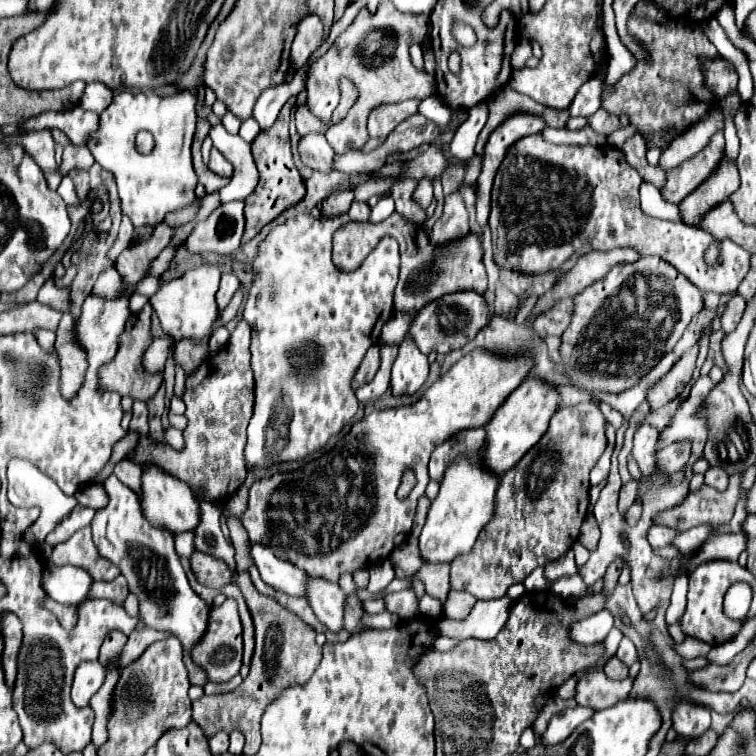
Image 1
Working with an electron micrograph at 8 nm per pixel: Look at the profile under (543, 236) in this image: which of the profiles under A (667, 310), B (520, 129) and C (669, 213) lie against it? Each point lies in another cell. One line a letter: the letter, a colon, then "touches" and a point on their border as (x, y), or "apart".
A: touches (676, 269)
B: touches (506, 154)
C: touches (649, 215)

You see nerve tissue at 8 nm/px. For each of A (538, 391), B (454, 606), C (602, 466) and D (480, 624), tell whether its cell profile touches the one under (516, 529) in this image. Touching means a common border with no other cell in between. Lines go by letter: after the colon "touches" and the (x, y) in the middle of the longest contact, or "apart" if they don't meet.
A: touches (531, 447)
B: touches (467, 592)
C: touches (595, 463)
D: touches (492, 599)

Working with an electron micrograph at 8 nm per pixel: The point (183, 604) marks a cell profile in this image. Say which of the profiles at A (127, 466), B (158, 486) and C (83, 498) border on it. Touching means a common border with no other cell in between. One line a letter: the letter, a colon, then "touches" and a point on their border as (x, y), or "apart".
A: touches (128, 487)
B: touches (150, 522)
C: touches (107, 501)

